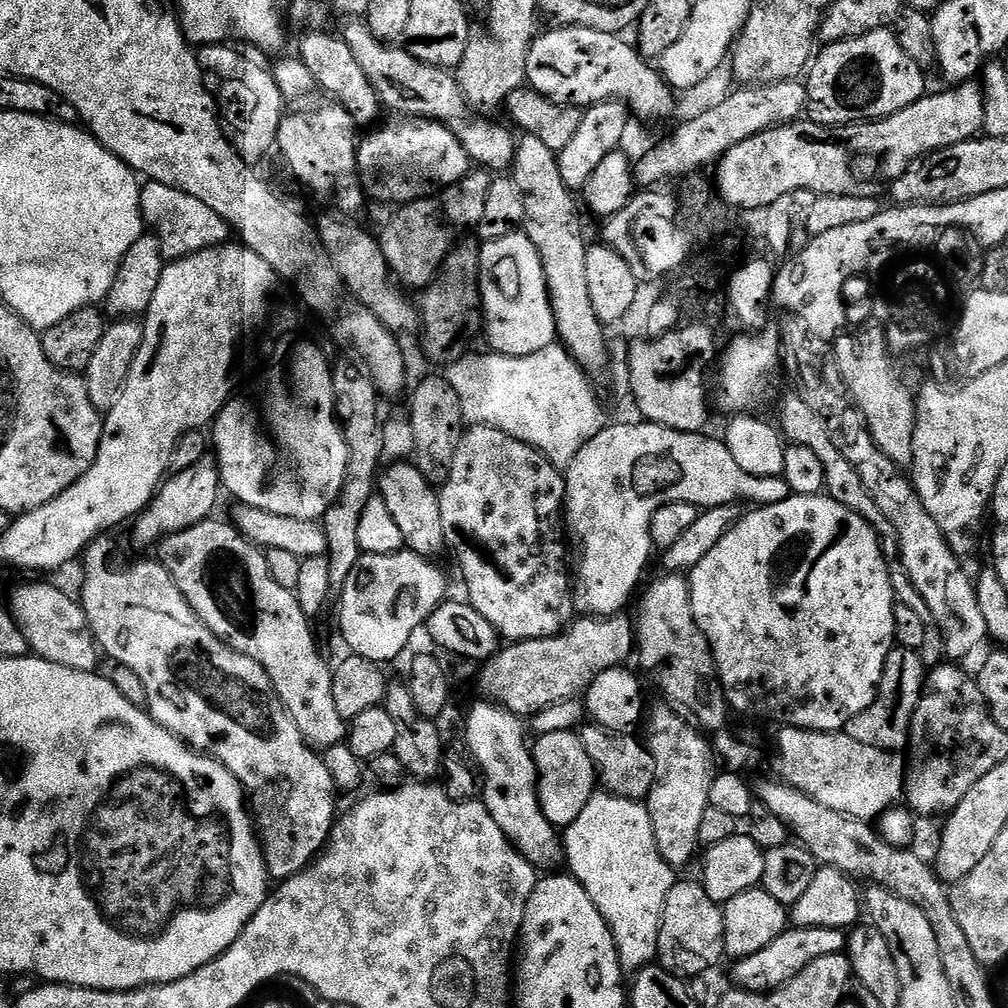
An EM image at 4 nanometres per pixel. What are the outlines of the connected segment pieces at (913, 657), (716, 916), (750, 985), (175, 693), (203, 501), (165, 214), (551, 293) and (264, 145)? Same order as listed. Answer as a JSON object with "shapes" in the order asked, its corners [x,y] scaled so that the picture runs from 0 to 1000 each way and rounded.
{"shapes":[[[[886,642],[879,653],[879,661],[875,665],[875,677],[871,681],[871,688],[867,696],[855,708],[851,708],[841,718],[839,729],[847,732],[847,736],[855,736],[855,740],[867,740],[876,746],[892,747],[900,743],[905,725],[905,709],[917,686],[919,660],[914,648],[908,643]]],[[[673,873],[662,888],[654,920],[654,938],[651,943],[655,959],[678,972],[690,970],[717,953],[719,915],[717,900],[706,893],[693,875]]],[[[783,920],[764,938],[752,942],[752,946],[744,946],[740,950],[729,953],[725,958],[726,968],[730,971],[729,979],[740,984],[771,984],[776,978],[780,978],[804,954],[812,954],[812,950],[834,947],[840,941],[841,931],[831,921],[791,921]]],[[[111,534],[94,536],[92,540],[88,540],[83,545],[81,549],[81,557],[83,556],[83,584],[77,587],[77,594],[83,600],[83,608],[89,617],[91,632],[95,634],[98,646],[106,654],[108,651],[111,657],[125,661],[125,665],[129,665],[135,670],[136,675],[139,676],[140,683],[143,685],[145,705],[156,718],[170,726],[180,738],[186,738],[191,746],[205,748],[211,754],[217,754],[218,757],[224,760],[224,764],[228,764],[232,768],[232,772],[241,782],[245,797],[248,799],[250,812],[258,830],[258,838],[262,844],[262,854],[266,860],[267,870],[271,874],[281,875],[288,872],[289,869],[294,869],[297,865],[301,865],[307,857],[313,854],[314,849],[322,844],[325,831],[329,827],[329,819],[335,813],[335,805],[333,806],[335,783],[332,776],[327,772],[327,764],[323,764],[320,753],[311,743],[307,742],[306,737],[300,732],[300,728],[292,720],[292,716],[286,711],[286,706],[282,702],[281,696],[274,690],[274,686],[264,669],[264,665],[260,665],[260,661],[256,661],[256,657],[252,657],[252,653],[244,653],[244,649],[232,647],[225,635],[217,635],[204,622],[200,617],[200,613],[196,613],[194,606],[185,597],[185,593],[177,585],[173,573],[164,565],[162,560],[154,555],[151,555],[152,557],[139,556],[136,560],[115,560],[114,554],[111,553],[115,548],[115,540],[107,535]]],[[[209,451],[202,452],[196,458],[192,458],[192,462],[188,462],[188,466],[170,469],[160,479],[159,486],[152,492],[150,500],[138,512],[134,513],[133,521],[135,520],[135,525],[132,526],[131,532],[135,535],[136,542],[147,544],[152,539],[152,543],[156,538],[162,536],[164,532],[168,532],[174,528],[180,528],[196,518],[207,515],[213,509],[210,507],[214,504],[214,495],[217,494],[218,488],[220,492],[218,464]]],[[[146,180],[139,188],[139,207],[144,221],[152,227],[159,238],[164,257],[182,257],[200,247],[217,245],[230,232],[225,220],[191,193],[164,182]]],[[[525,133],[517,134],[515,136],[515,138],[513,138],[513,140],[512,140],[512,156],[510,157],[510,161],[508,162],[508,165],[507,165],[507,168],[506,168],[506,174],[507,174],[508,179],[510,181],[514,181],[514,188],[518,188],[518,200],[522,200],[522,212],[520,213],[520,220],[519,220],[519,223],[518,223],[518,229],[519,229],[521,234],[524,234],[526,236],[526,240],[530,240],[530,244],[534,248],[534,256],[538,256],[538,264],[540,265],[540,271],[542,272],[542,284],[544,285],[544,294],[545,294],[545,296],[548,297],[548,311],[550,312],[550,319],[552,320],[552,331],[553,331],[555,340],[560,342],[561,347],[563,349],[564,349],[565,352],[568,353],[568,355],[570,355],[570,357],[573,359],[576,367],[578,369],[583,370],[584,374],[592,375],[591,373],[597,372],[598,369],[599,369],[599,372],[600,372],[600,370],[602,370],[604,368],[604,365],[605,365],[605,336],[603,337],[602,331],[599,330],[599,329],[602,329],[601,328],[601,323],[593,315],[593,311],[592,311],[592,309],[589,308],[589,299],[588,299],[588,297],[585,296],[583,273],[581,273],[581,252],[583,251],[583,247],[585,245],[585,242],[584,242],[584,239],[582,239],[582,240],[579,239],[579,222],[578,222],[577,219],[575,219],[575,206],[576,206],[576,203],[573,201],[573,198],[572,198],[573,203],[571,203],[571,198],[570,198],[569,195],[567,195],[567,194],[570,194],[569,190],[568,190],[568,188],[563,187],[562,185],[562,181],[558,181],[558,169],[556,168],[555,154],[550,149],[546,149],[546,145],[542,145],[542,141],[538,141],[538,137],[532,137],[532,136],[530,136],[528,134],[525,134]]],[[[225,43],[203,44],[194,53],[201,71],[201,83],[215,102],[223,134],[237,155],[247,165],[254,165],[275,144],[275,130],[284,107],[284,96],[279,93],[275,79],[265,66],[230,46]]]]}

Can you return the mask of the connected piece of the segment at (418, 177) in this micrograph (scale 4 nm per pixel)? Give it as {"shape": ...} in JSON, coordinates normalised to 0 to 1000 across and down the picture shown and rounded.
{"shape":[[[398,114],[396,117],[389,118],[393,119],[387,120],[386,123],[378,122],[372,129],[366,130],[362,134],[366,135],[362,139],[360,136],[353,148],[357,180],[361,182],[361,189],[368,197],[370,194],[381,202],[400,204],[409,201],[410,198],[418,197],[430,188],[445,187],[446,184],[453,183],[457,177],[464,174],[466,160],[462,149],[443,125],[436,123],[434,119],[419,119],[412,115]]]}

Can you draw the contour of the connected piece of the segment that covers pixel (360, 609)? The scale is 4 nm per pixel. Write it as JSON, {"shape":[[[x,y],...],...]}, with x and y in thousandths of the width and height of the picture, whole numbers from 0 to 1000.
{"shape":[[[404,546],[399,548],[392,548],[391,550],[371,550],[366,552],[364,550],[358,551],[356,558],[351,562],[351,565],[347,565],[347,573],[343,573],[341,582],[339,584],[339,590],[341,590],[341,596],[337,599],[337,623],[341,626],[341,635],[345,638],[344,646],[350,651],[358,651],[364,655],[370,655],[372,659],[381,661],[384,660],[384,655],[393,655],[401,647],[401,642],[409,635],[409,630],[413,627],[413,622],[418,622],[419,617],[425,616],[427,609],[433,604],[436,599],[440,598],[444,587],[444,575],[440,572],[440,567],[436,563],[436,559],[430,558],[424,552],[417,552],[414,548],[406,548]]]}

